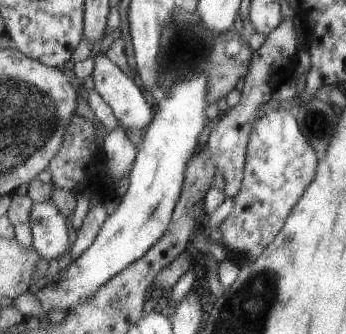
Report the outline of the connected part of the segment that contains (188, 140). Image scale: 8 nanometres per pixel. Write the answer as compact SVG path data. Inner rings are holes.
M196 74L174 84L154 103L155 113L152 122L143 131L136 164L129 176L128 192L119 200L117 209L102 227L94 244L59 272L58 282L51 282L37 290L35 297L44 313L54 308L61 308L65 313L82 300L92 298L106 282L141 259L166 234L182 196L186 168L190 158L196 154L200 134L206 132L208 74Z

